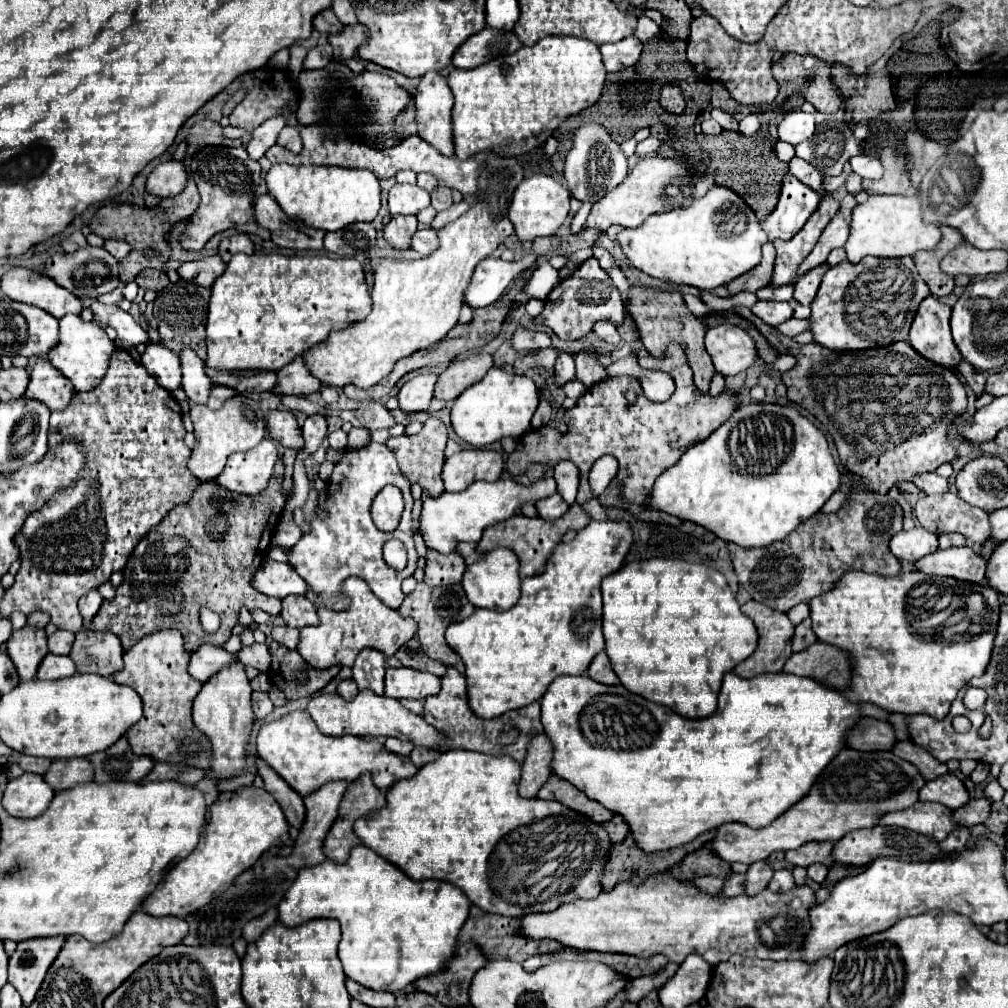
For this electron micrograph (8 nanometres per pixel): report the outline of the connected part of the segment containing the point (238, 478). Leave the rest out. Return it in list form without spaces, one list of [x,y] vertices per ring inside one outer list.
[[[262,439],[260,445],[254,449],[230,455],[224,471],[216,481],[218,485],[232,489],[236,493],[256,495],[268,485],[276,459],[276,443],[272,439]]]

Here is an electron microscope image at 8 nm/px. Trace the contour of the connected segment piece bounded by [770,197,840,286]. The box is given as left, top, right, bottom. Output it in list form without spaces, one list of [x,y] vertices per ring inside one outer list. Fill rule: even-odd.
[[[824,197],[822,205],[818,205],[818,211],[814,211],[814,217],[810,217],[810,221],[806,221],[806,225],[792,239],[774,241],[776,265],[774,265],[770,286],[786,285],[794,281],[800,263],[814,249],[824,227],[830,223],[830,219],[838,209],[840,209],[840,203],[836,199]]]

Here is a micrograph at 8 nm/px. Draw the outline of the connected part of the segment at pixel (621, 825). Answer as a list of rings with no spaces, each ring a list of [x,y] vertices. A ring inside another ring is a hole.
[[[616,815],[616,817],[614,817],[614,821],[608,821],[608,823],[604,823],[604,825],[606,825],[606,831],[610,833],[612,843],[622,843],[622,841],[624,841],[624,837],[628,835],[628,831],[630,831],[628,823],[626,823],[626,821],[622,821],[622,817],[620,817],[620,815]]]

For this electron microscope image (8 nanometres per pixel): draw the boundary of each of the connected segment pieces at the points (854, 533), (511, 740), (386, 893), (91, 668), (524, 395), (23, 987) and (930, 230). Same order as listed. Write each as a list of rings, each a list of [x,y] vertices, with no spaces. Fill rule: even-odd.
[[[864,485],[856,487],[850,495],[850,501],[836,513],[816,513],[804,521],[796,531],[792,531],[784,541],[772,543],[762,549],[746,549],[736,543],[728,543],[730,557],[738,575],[740,585],[752,595],[754,601],[760,601],[776,611],[788,611],[798,603],[810,603],[816,595],[826,593],[846,571],[866,571],[894,577],[902,571],[900,561],[890,553],[888,541],[894,533],[902,531],[902,507],[890,495],[882,495],[866,489]]]
[[[452,665],[448,667],[446,675],[442,677],[440,693],[426,697],[424,719],[448,735],[448,741],[440,747],[440,751],[448,751],[454,747],[456,749],[470,749],[470,751],[480,751],[486,755],[510,755],[520,763],[526,757],[526,747],[528,747],[530,739],[544,731],[544,727],[540,723],[540,703],[538,701],[534,701],[532,705],[522,707],[522,709],[506,711],[504,715],[500,715],[496,719],[476,717],[476,713],[468,707],[466,677]]]
[[[366,845],[354,847],[350,859],[342,865],[326,859],[316,867],[302,869],[302,873],[298,873],[296,881],[278,905],[278,919],[282,915],[282,923],[288,927],[318,917],[338,919],[342,923],[342,941],[338,945],[338,957],[344,965],[346,977],[366,985],[368,989],[390,993],[402,991],[420,977],[440,973],[446,967],[446,963],[454,961],[458,933],[464,921],[468,919],[468,913],[470,901],[462,889],[436,879],[414,881]]]
[[[78,631],[70,657],[74,659],[78,673],[98,673],[110,677],[122,669],[124,649],[120,639],[108,631]]]
[[[492,367],[486,377],[474,387],[466,389],[452,407],[452,427],[456,435],[474,445],[490,445],[494,441],[500,441],[502,437],[520,437],[530,429],[530,419],[538,407],[540,395],[536,383],[528,375],[516,375],[506,373],[504,369]]]
[[[62,935],[38,937],[20,941],[16,951],[10,955],[10,985],[20,993],[22,1003],[28,1007],[46,977],[52,961],[58,957],[64,941]]]
[[[870,195],[866,203],[856,205],[852,211],[850,239],[844,245],[850,263],[860,263],[866,255],[876,257],[904,257],[920,249],[934,249],[942,239],[940,227],[922,219],[922,201],[918,195]]]

